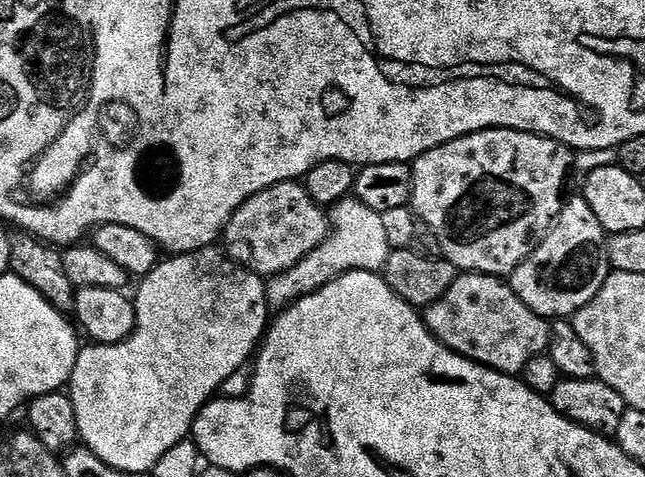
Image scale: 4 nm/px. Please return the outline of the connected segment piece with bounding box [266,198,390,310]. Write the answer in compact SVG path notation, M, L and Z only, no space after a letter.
M355 198L339 200L331 205L330 231L326 239L314 250L310 250L310 254L301 258L294 267L267 281L269 309L283 310L295 300L314 294L322 286L348 272L379 273L388 261L389 251L380 213L370 210L370 206Z

